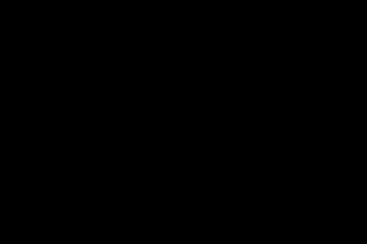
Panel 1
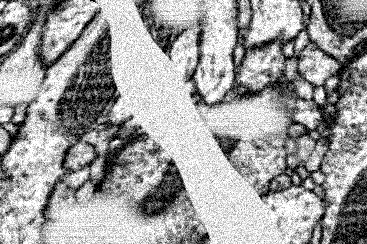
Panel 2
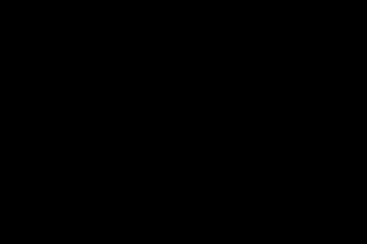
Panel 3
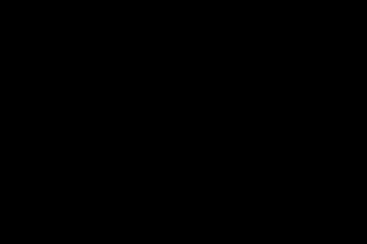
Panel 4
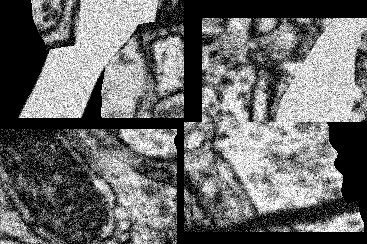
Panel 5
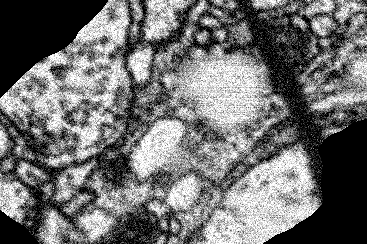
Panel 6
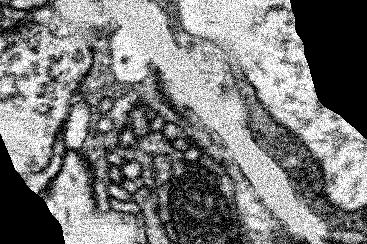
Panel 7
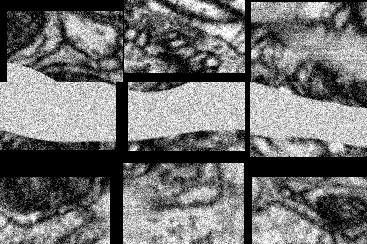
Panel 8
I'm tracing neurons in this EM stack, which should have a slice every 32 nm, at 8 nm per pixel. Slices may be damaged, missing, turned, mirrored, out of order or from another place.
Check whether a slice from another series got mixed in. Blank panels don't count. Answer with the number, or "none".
2

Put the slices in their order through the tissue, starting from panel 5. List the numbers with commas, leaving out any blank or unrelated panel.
5, 8, 7, 6

